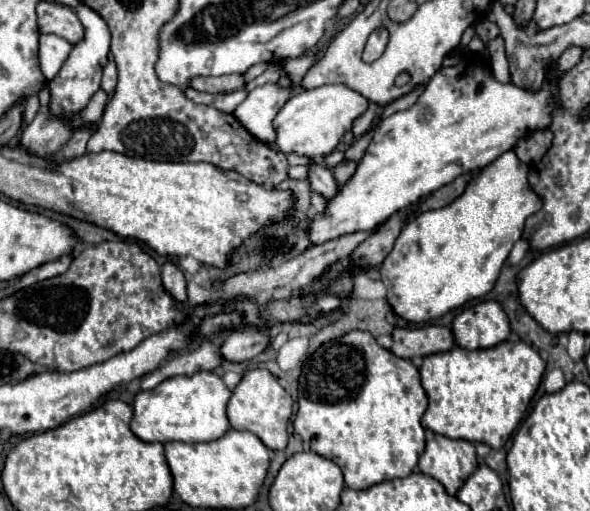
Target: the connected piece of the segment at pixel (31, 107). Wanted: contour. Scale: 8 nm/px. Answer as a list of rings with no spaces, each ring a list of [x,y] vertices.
[[[37,95],[27,97],[27,101],[25,101],[25,113],[23,113],[23,119],[25,119],[27,123],[31,123],[31,121],[33,121],[33,117],[35,117],[35,113],[37,113],[37,109],[39,109],[39,97],[37,97]]]

